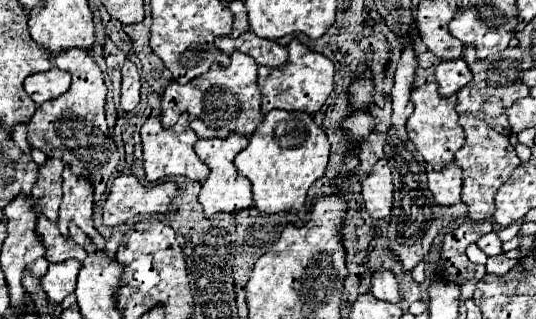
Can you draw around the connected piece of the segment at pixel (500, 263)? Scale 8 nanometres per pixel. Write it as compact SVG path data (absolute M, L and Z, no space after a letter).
M502 253L502 255L496 255L496 257L490 257L490 259L488 259L488 263L486 263L486 273L504 277L516 263L518 263L518 259L508 259L508 257Z

